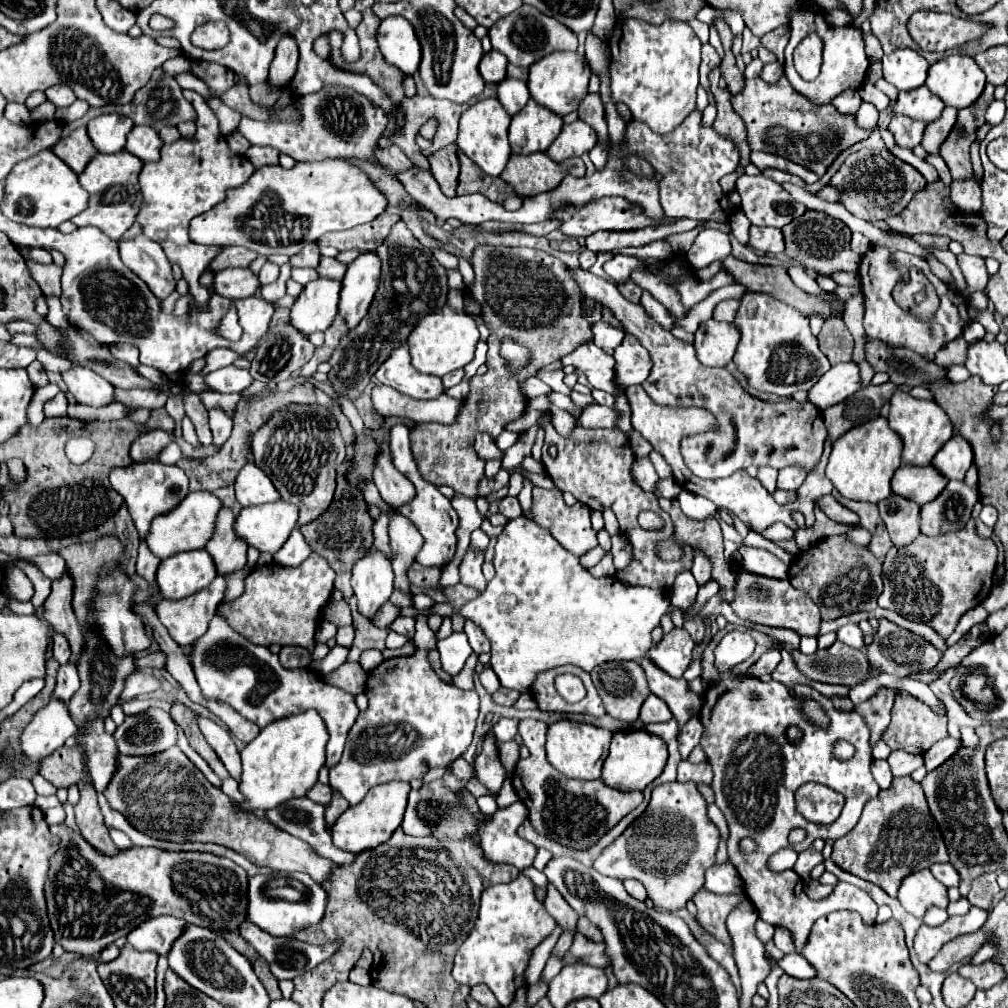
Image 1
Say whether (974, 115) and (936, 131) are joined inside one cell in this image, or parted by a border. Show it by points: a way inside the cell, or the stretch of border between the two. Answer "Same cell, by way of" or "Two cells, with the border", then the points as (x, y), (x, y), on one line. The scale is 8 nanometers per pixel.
Two cells, with the border (940, 155), (940, 147), (943, 145), (943, 142), (945, 142), (945, 140), (949, 137), (951, 130), (955, 127), (955, 124), (957, 123), (958, 109)

